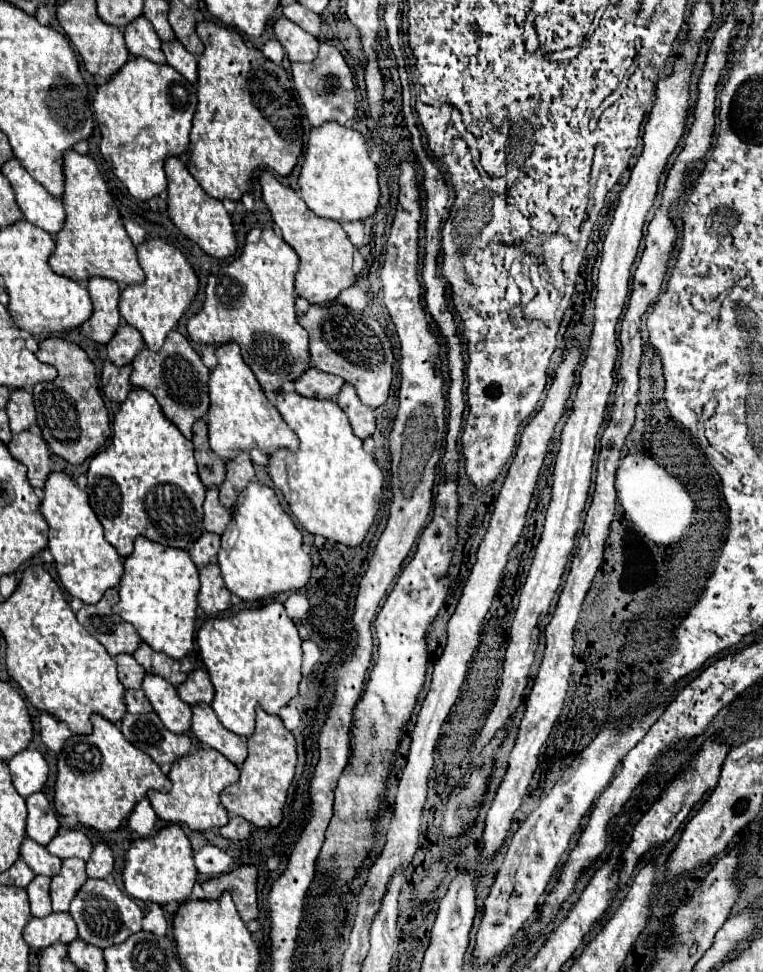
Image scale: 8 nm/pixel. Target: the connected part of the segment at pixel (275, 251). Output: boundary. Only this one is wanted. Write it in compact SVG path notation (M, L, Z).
M253 228L247 234L245 248L239 258L235 258L231 264L225 264L219 274L211 274L207 288L205 288L205 304L199 314L189 318L187 330L189 338L197 344L211 344L219 348L227 342L237 342L241 348L241 356L245 364L253 370L257 376L261 388L265 392L283 392L285 386L297 380L297 376L303 376L311 364L309 356L309 336L305 328L297 320L295 310L295 274L299 268L299 256L297 252L275 234L271 228Z

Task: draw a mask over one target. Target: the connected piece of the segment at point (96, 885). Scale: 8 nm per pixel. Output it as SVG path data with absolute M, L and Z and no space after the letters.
M87 880L81 886L75 900L71 902L69 914L77 922L79 938L97 948L109 948L121 944L125 938L141 930L141 918L143 918L143 912L137 906L137 902L107 880Z

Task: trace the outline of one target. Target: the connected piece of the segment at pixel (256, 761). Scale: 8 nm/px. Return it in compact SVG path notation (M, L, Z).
M257 708L257 726L253 736L247 738L247 748L249 756L241 766L241 778L237 784L223 790L221 804L227 808L229 814L245 818L255 828L277 828L283 820L287 790L295 776L295 738L283 726L279 716L271 716L265 710Z

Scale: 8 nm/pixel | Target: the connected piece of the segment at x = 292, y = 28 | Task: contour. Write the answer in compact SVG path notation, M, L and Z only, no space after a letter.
M279 18L273 26L277 40L283 44L291 62L313 62L319 52L319 40L309 32L303 32L287 18Z

